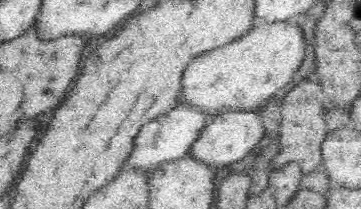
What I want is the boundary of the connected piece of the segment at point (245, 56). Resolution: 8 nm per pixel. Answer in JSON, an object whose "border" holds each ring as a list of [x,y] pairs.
{"border":[[[295,22],[254,25],[241,38],[205,54],[199,54],[183,72],[178,104],[194,106],[209,117],[231,111],[251,112],[263,108],[285,84],[305,58],[305,38],[295,30]]]}

